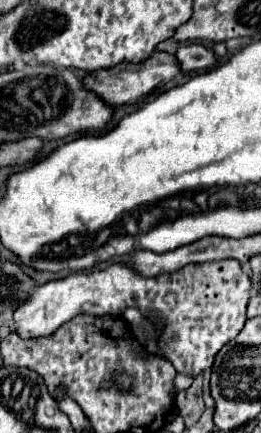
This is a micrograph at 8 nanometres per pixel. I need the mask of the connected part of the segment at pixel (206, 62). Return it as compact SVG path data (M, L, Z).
M201 44L179 46L179 50L175 52L175 58L181 66L181 72L195 72L195 70L201 70L201 68L209 68L217 62L215 54Z

